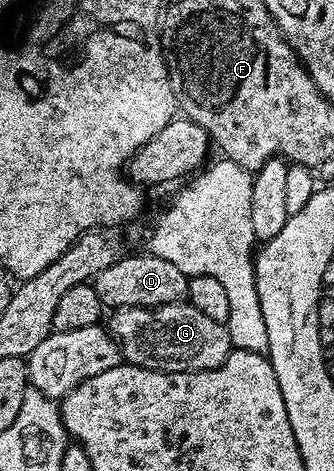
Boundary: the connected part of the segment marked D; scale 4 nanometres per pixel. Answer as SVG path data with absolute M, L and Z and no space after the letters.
M126 254L116 260L107 270L94 276L91 283L99 294L102 305L106 309L119 308L158 308L168 304L180 304L188 297L190 277L175 266L175 262L167 262L167 258L159 258L152 254L132 256Z

